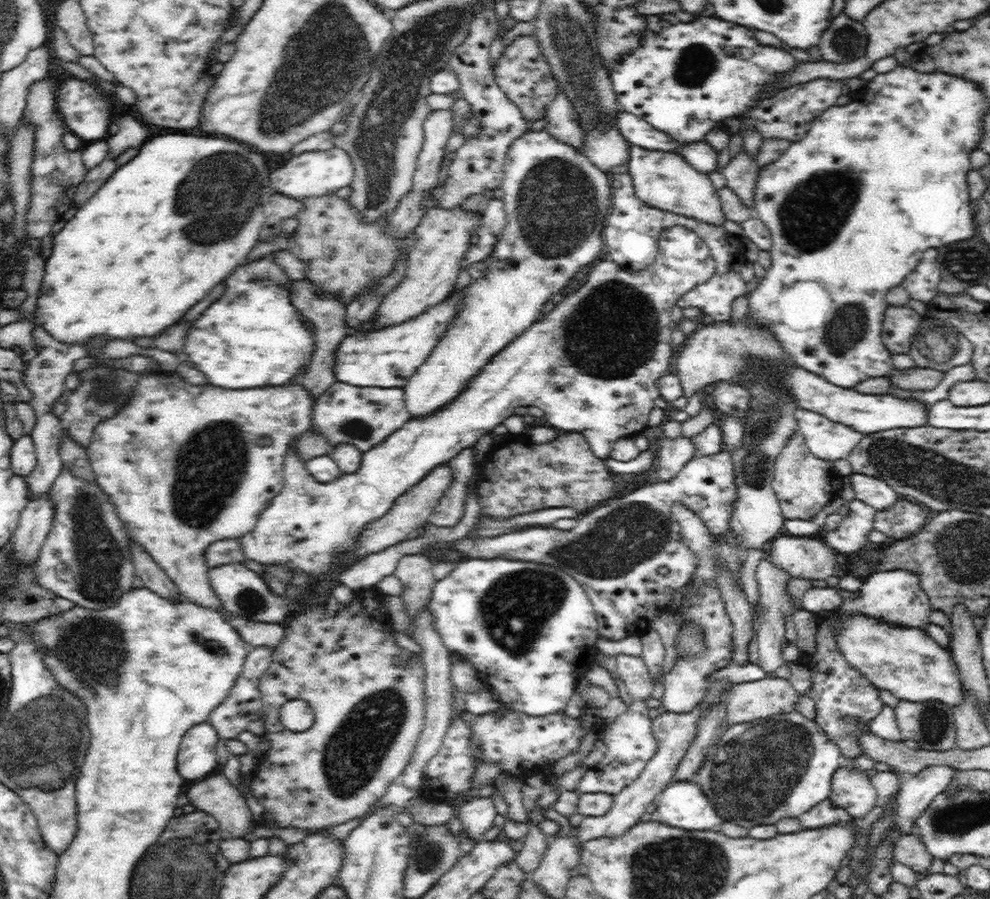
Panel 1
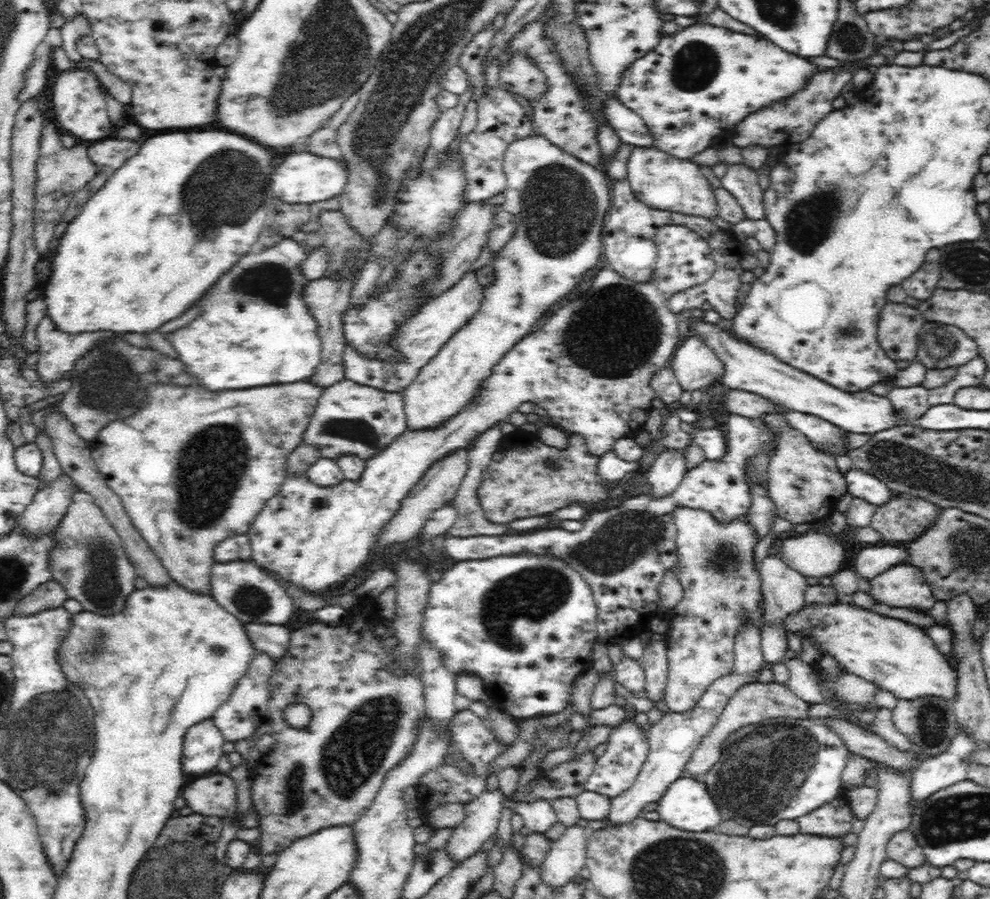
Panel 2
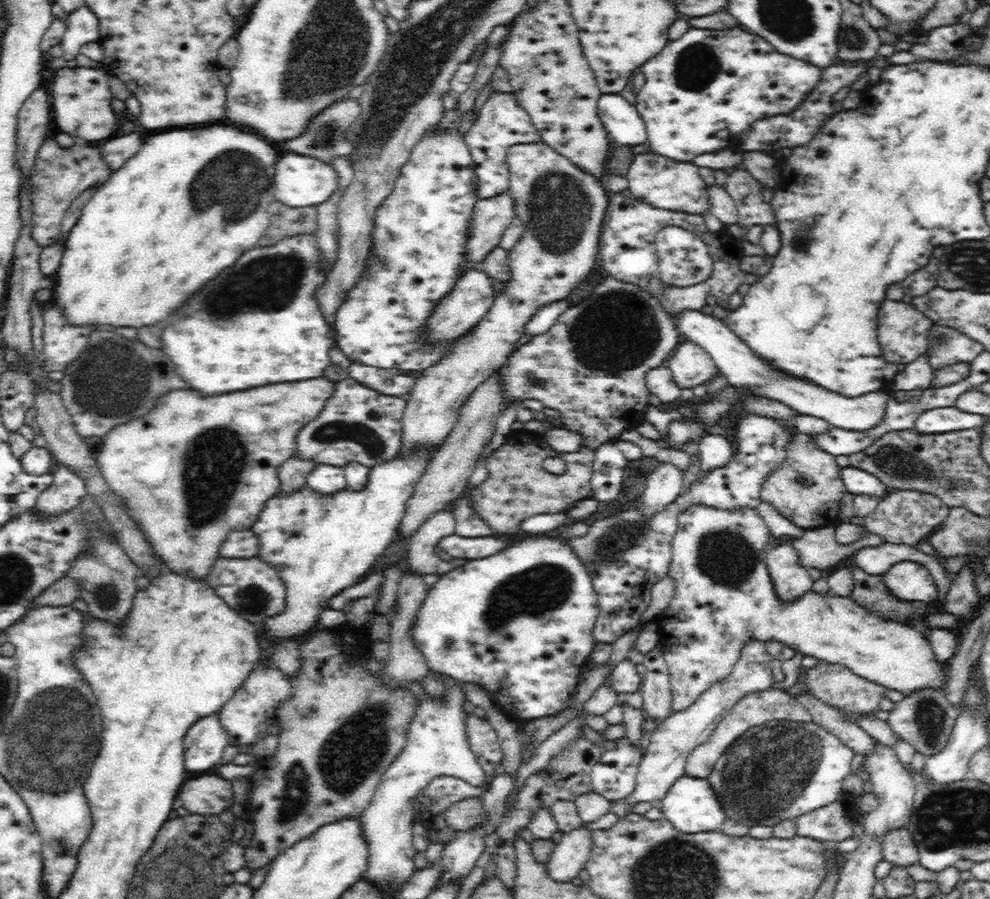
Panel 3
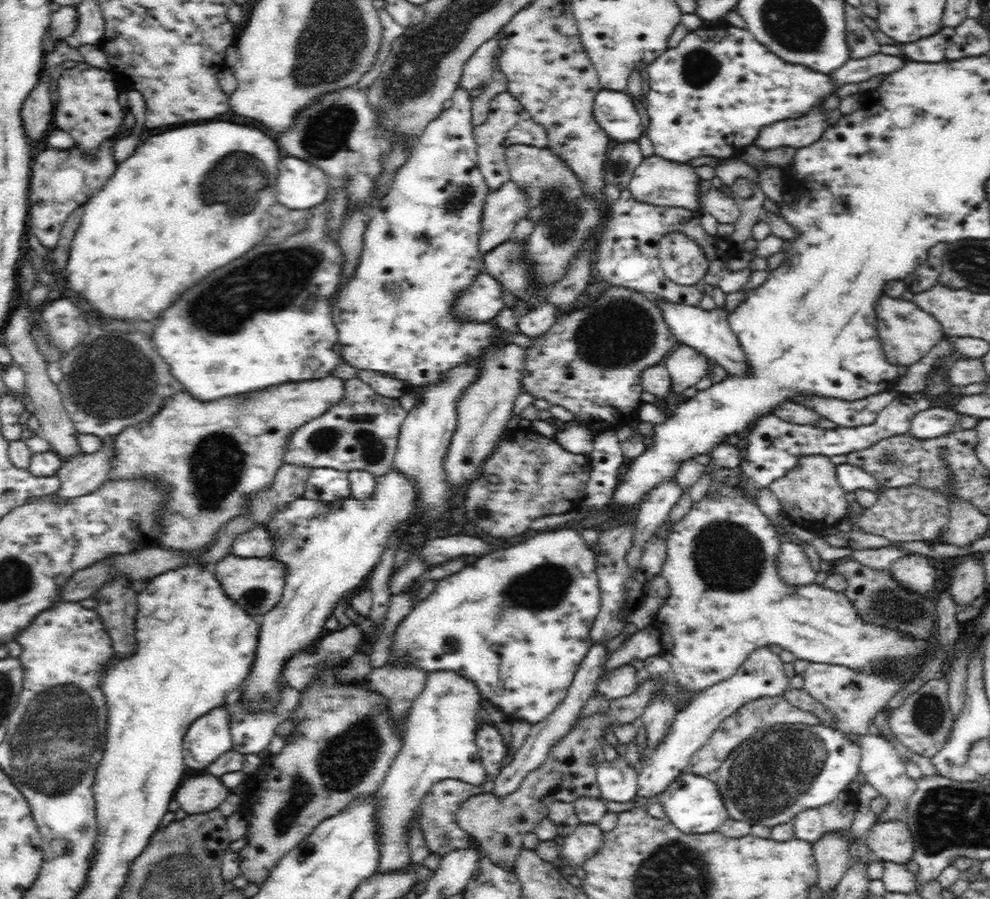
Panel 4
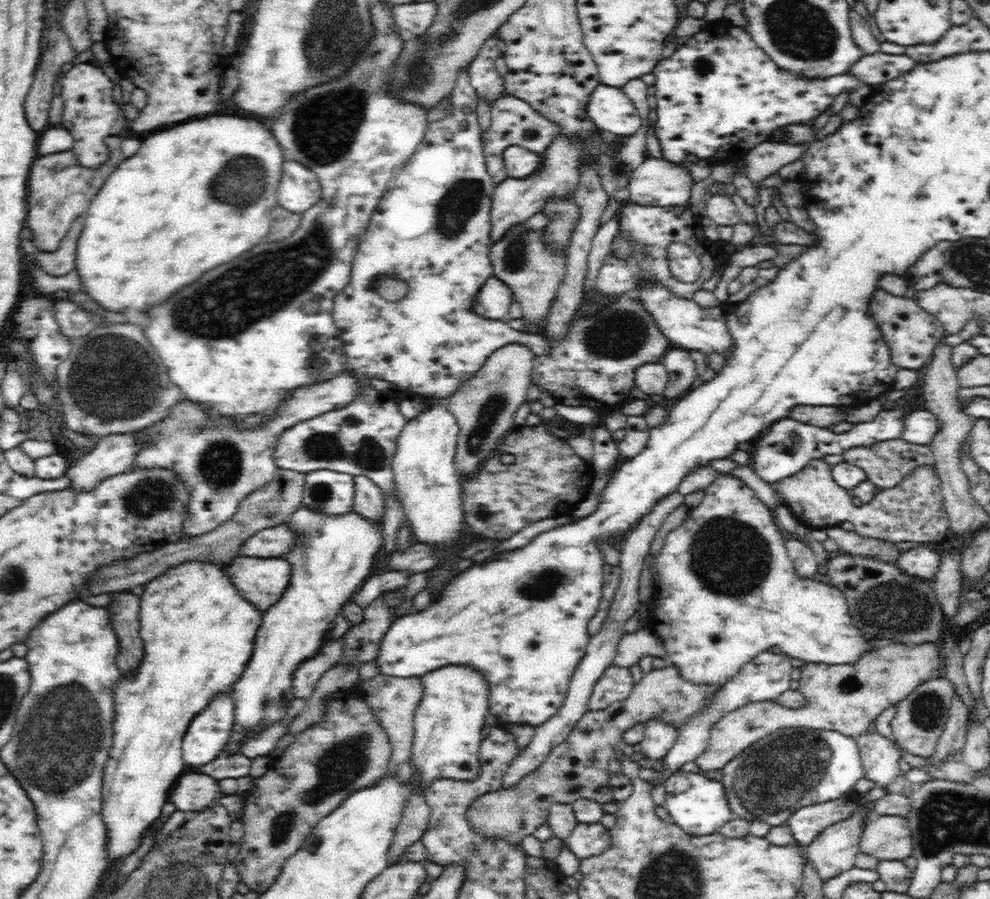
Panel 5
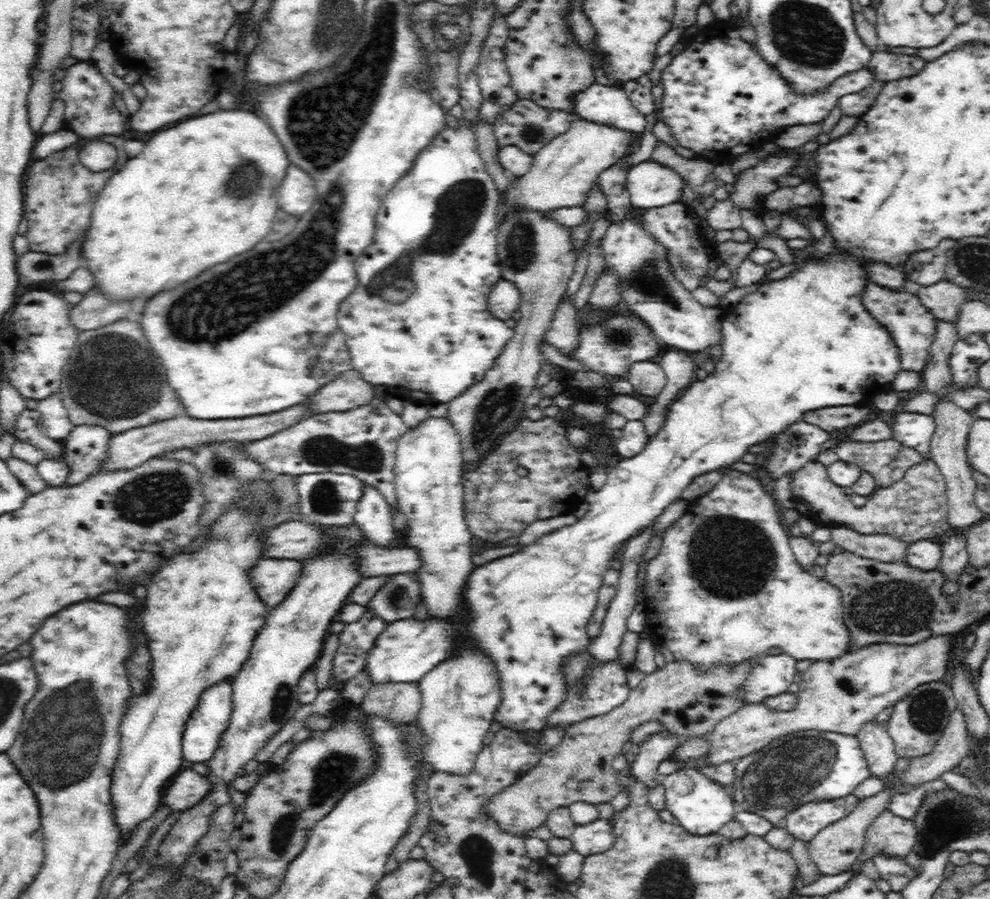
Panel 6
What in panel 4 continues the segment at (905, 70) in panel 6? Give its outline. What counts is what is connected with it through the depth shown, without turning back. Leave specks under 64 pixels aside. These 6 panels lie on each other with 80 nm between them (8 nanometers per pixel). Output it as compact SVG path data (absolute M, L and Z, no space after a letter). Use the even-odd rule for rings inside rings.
M876 53L864 58L850 59L845 62L839 69L833 70L828 74L833 80L833 84L840 88L844 84L858 84L864 80L870 80L872 76L887 77L891 72L902 68L902 65L908 62L902 55L886 55Z

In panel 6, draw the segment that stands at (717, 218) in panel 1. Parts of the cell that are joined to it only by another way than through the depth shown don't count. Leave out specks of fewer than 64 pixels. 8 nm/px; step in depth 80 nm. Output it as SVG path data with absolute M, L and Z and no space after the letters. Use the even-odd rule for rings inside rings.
M646 161L631 168L625 185L634 208L656 209L680 203L684 179L668 166Z

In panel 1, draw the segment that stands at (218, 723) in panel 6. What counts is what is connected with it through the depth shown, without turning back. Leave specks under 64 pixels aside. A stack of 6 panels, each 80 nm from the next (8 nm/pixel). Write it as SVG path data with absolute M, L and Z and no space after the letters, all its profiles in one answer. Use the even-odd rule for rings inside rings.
M209 722L189 728L177 754L179 775L186 781L196 782L212 772L218 764L218 741L217 730Z

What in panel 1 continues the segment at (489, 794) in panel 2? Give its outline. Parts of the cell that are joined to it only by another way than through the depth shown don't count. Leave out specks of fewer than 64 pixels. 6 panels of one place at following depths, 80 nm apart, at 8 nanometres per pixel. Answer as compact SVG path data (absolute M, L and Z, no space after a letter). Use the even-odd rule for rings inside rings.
M476 797L462 804L459 809L461 830L476 842L483 840L483 834L494 825L498 816L490 797Z

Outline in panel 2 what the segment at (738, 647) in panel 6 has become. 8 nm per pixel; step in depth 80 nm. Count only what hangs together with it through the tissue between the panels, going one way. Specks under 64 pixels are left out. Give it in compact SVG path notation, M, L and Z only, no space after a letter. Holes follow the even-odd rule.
M678 507L673 512L675 518L675 525L677 526L676 534L676 566L674 566L673 573L682 584L684 590L683 600L675 607L665 611L662 616L663 619L669 623L670 636L666 637L667 644L667 661L668 661L668 676L664 695L664 704L668 707L670 712L682 713L691 710L695 704L700 700L702 694L706 692L707 686L710 686L714 680L720 677L725 677L727 674L733 672L734 660L734 644L736 642L736 634L744 624L751 624L751 626L764 626L764 597L762 597L762 579L760 579L759 569L754 566L753 561L753 547L760 540L757 537L756 531L747 523L745 515L738 516L730 522L718 522L709 512L705 510L698 510L694 508ZM838 602L806 605L781 626L787 635L795 632L800 638L808 636L822 655L830 654L847 672L892 692L898 699L934 696L950 701L956 698L959 674L952 660L936 648L918 625Z

